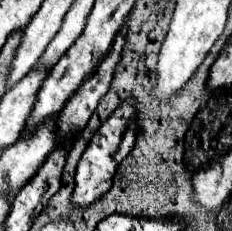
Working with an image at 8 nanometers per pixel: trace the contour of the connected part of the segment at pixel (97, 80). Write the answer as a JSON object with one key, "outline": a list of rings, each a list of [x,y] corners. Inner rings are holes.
{"outline":[[[124,26],[120,28],[120,34],[116,34],[116,42],[112,44],[112,52],[108,52],[108,58],[100,62],[94,76],[88,76],[80,90],[68,98],[64,104],[64,110],[58,118],[58,142],[64,138],[72,138],[80,130],[84,130],[88,118],[96,110],[96,104],[100,98],[108,92],[108,86],[112,82],[112,74],[116,70],[116,62],[120,62],[120,50],[124,48]]]}

